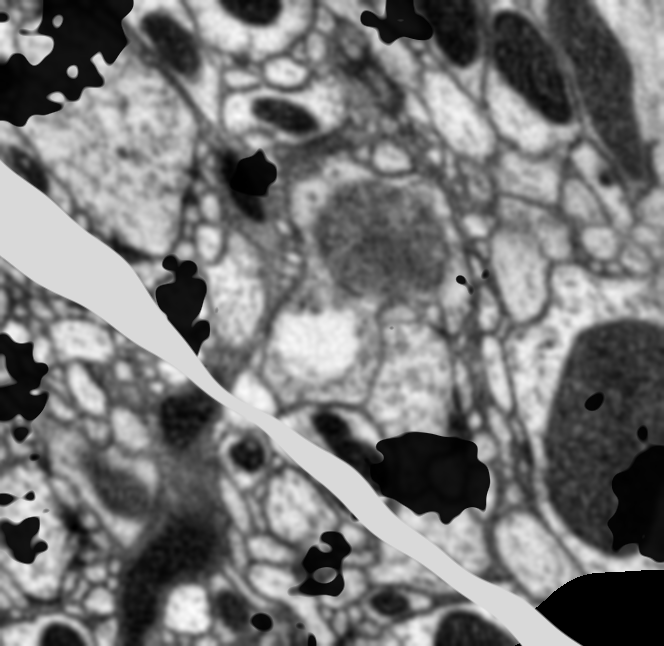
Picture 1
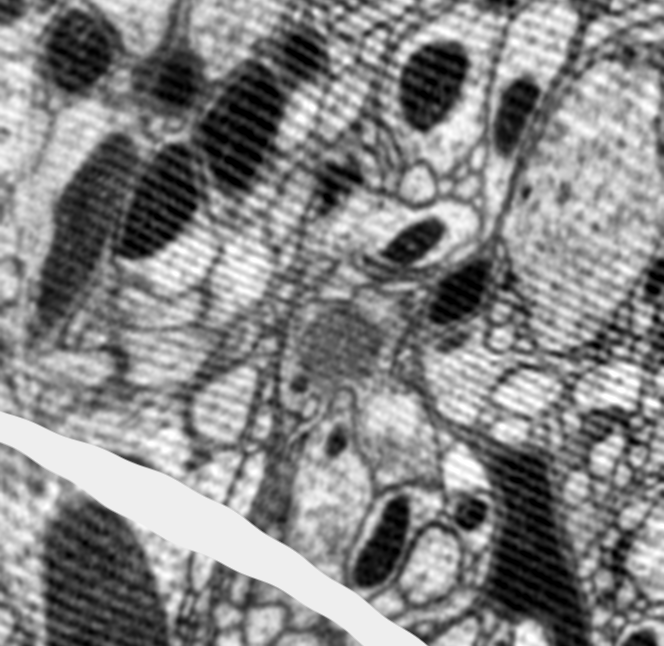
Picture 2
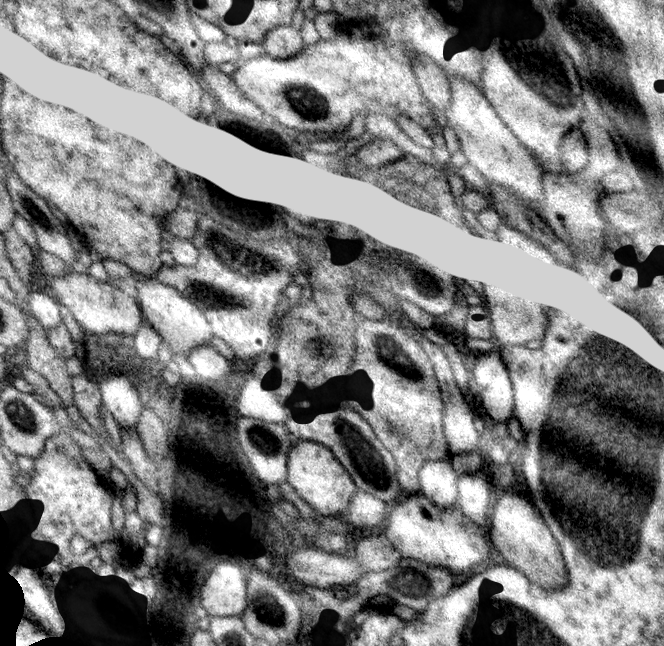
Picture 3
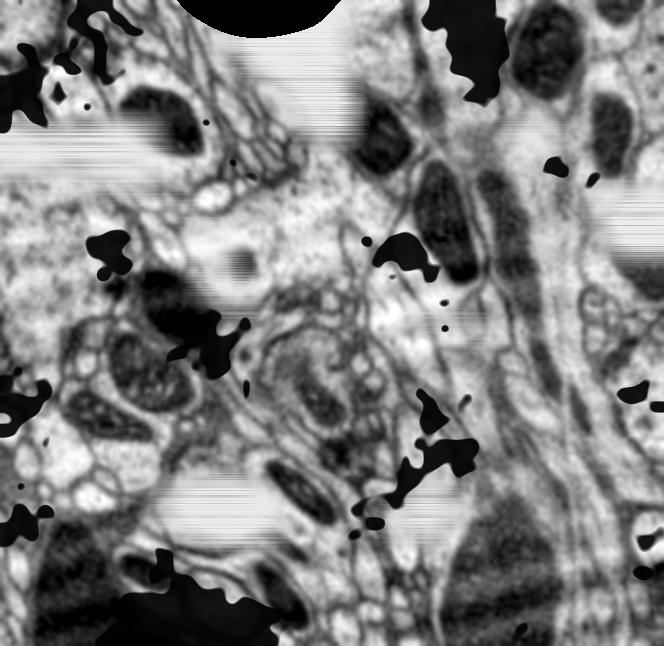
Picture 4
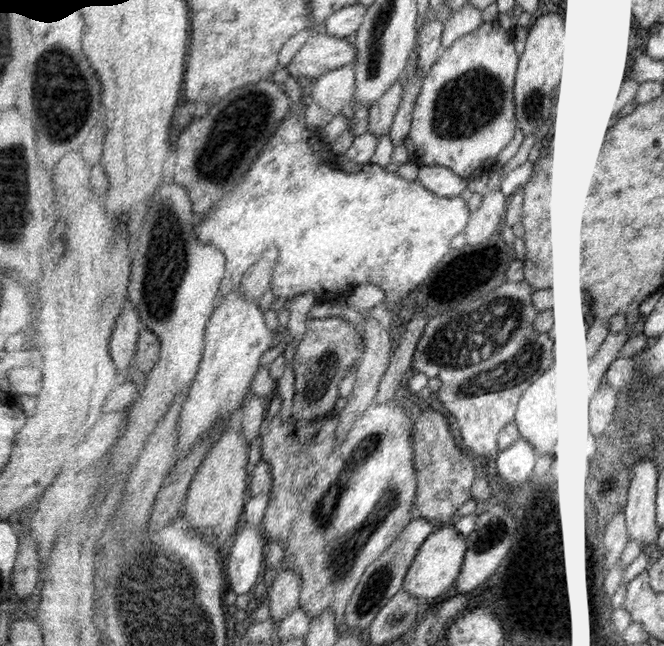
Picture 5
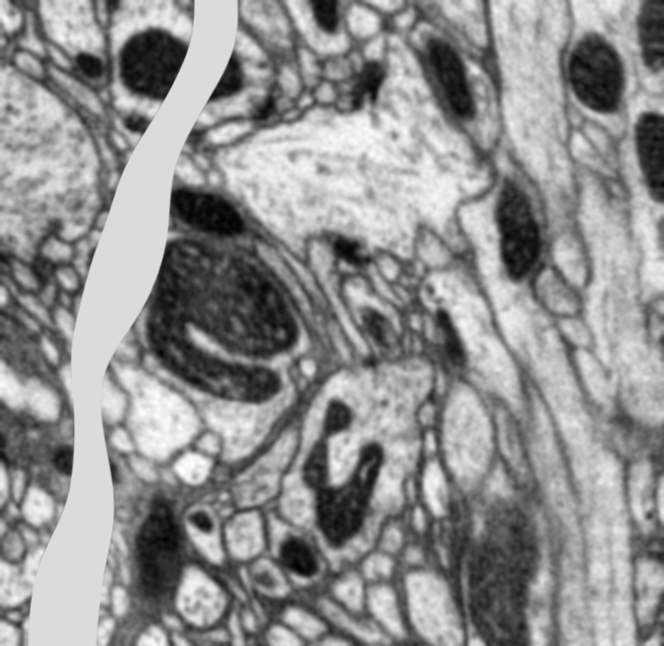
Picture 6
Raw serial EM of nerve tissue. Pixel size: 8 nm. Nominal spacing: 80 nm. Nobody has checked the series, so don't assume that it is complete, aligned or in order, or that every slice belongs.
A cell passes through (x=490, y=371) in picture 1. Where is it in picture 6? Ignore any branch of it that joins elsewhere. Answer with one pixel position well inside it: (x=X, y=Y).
(x=434, y=491)

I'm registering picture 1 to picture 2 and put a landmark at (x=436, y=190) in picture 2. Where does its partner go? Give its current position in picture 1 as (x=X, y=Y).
(x=264, y=76)

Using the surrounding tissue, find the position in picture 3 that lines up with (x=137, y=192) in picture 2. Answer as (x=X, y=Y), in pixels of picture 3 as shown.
(x=550, y=36)

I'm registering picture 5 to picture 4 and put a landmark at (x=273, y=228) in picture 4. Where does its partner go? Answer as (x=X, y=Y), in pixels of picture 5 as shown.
(x=371, y=215)

